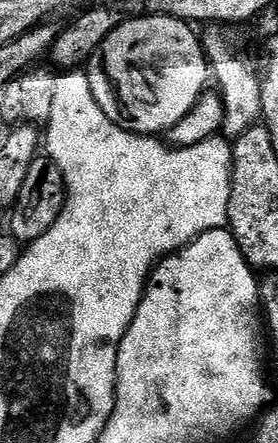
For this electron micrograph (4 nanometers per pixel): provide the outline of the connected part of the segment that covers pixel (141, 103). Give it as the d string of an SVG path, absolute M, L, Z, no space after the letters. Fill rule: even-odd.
M148 16L137 17L134 21L122 20L101 44L101 65L90 64L87 72L95 103L103 107L103 115L107 115L111 123L128 133L165 135L176 127L179 119L183 119L183 115L187 115L201 94L206 92L208 85L205 84L211 81L211 66L202 46L202 38L193 34L194 26L188 20L172 16Z

